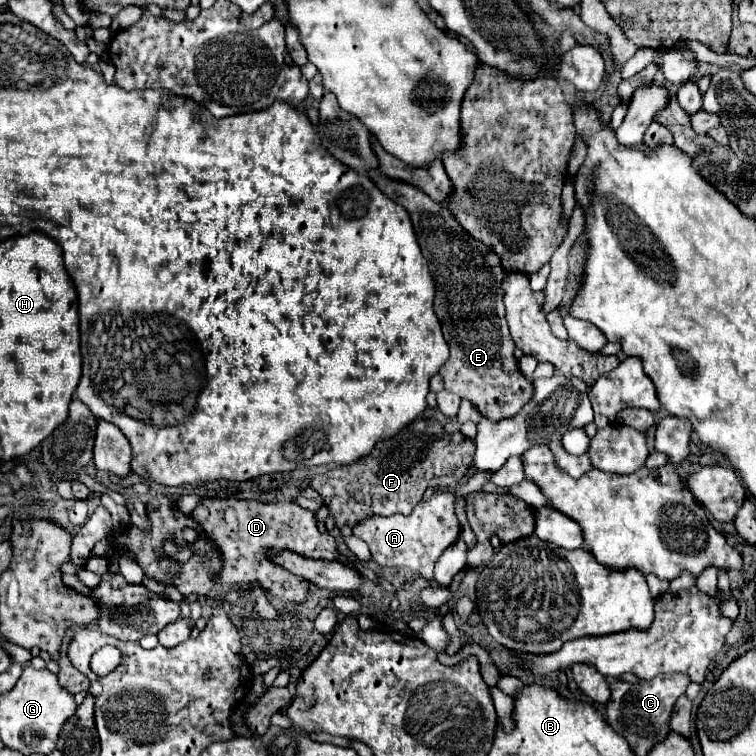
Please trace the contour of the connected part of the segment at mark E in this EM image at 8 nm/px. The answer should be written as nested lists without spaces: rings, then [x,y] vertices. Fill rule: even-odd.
[[[379,171],[369,175],[391,201],[405,207],[411,215],[417,243],[437,285],[435,313],[451,349],[451,357],[439,369],[445,389],[471,401],[487,419],[495,419],[495,415],[511,415],[511,409],[521,409],[521,403],[527,403],[529,397],[533,397],[533,383],[521,375],[513,355],[515,345],[507,329],[501,289],[505,269],[501,267],[499,257],[487,245],[475,241],[451,213],[449,217],[439,217],[439,213],[445,211],[443,205],[435,203],[427,193],[421,193],[421,189],[393,181]]]

